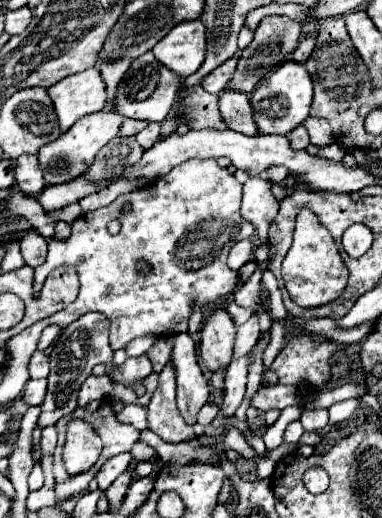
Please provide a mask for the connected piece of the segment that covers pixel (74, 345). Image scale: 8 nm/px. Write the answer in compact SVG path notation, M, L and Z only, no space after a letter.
M85 313L85 317L79 317L65 331L59 333L49 355L51 373L47 377L49 387L47 387L47 395L41 405L41 417L37 423L39 429L45 429L47 425L55 425L63 415L71 413L77 407L77 391L81 383L91 375L91 369L97 363L105 363L105 375L113 381L113 372L117 366L113 363L113 349L109 347L107 337L109 337L109 321L107 317L103 317L103 313Z

